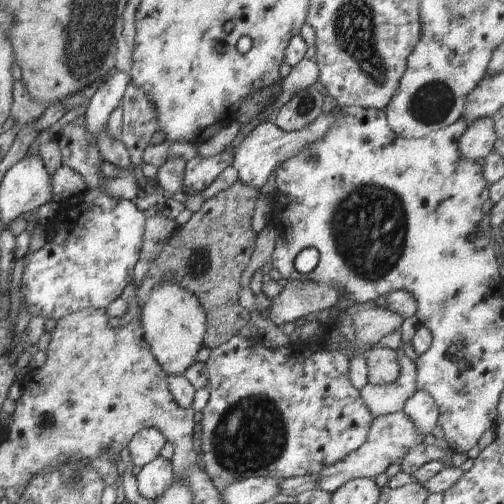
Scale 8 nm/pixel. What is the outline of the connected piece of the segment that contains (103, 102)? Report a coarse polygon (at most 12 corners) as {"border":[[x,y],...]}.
{"border":[[114,69],[90,99],[84,126],[95,138],[120,106],[127,74]]}

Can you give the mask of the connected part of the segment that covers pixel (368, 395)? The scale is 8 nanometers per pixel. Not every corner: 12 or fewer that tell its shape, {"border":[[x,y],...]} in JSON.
{"border":[[415,361],[392,384],[359,390],[373,417],[402,412],[417,391]]}

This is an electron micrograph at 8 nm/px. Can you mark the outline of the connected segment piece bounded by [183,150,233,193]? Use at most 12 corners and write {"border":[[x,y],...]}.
{"border":[[233,154],[199,155],[185,164],[184,184],[198,192],[233,166]]}

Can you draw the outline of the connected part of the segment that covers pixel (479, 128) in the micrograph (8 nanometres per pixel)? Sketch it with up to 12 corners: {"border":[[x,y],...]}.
{"border":[[495,118],[474,120],[458,147],[464,158],[476,161],[493,151],[498,140]]}

